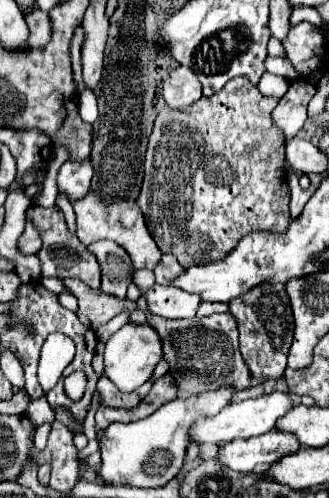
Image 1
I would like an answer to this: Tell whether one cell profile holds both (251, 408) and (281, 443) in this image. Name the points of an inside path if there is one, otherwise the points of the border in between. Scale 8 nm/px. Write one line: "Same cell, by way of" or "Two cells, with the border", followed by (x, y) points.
Two cells, with the border (220, 446), (228, 444), (230, 441), (239, 438), (249, 439), (252, 437), (257, 437), (258, 435), (269, 433), (270, 431), (273, 431), (276, 428)

